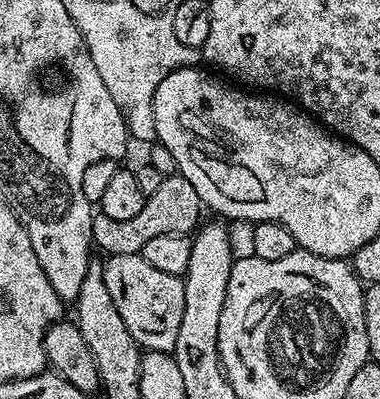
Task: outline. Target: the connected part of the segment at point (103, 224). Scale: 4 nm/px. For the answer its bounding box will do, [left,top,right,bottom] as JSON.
[91,172,205,255]

